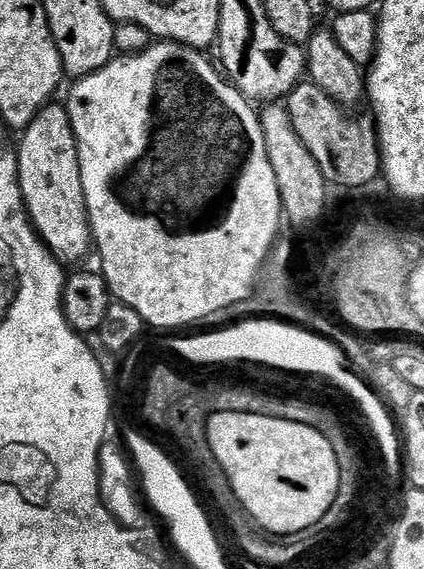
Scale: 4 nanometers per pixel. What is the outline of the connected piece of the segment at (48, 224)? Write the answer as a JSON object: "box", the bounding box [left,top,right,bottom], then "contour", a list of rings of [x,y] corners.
{"box":[17,104,92,264],"contour":[[[51,104],[21,131],[22,143],[17,143],[18,183],[26,205],[30,224],[63,264],[78,262],[92,250],[90,217],[84,200],[84,184],[80,180],[78,141],[72,132],[72,120],[65,105]]]}

